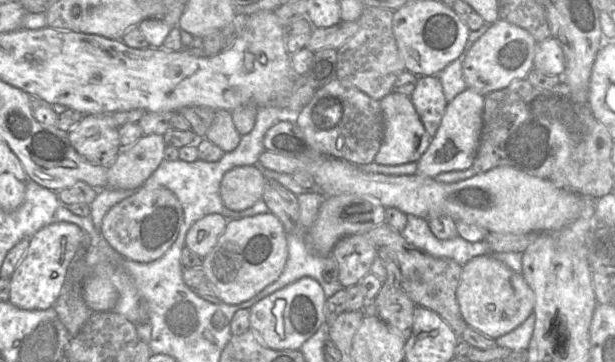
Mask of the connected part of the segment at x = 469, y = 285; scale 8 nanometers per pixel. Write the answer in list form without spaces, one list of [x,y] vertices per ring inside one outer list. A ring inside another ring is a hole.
[[[480,255],[462,266],[457,300],[468,326],[496,339],[528,318],[534,309],[535,296],[522,273],[516,273],[500,260]]]

